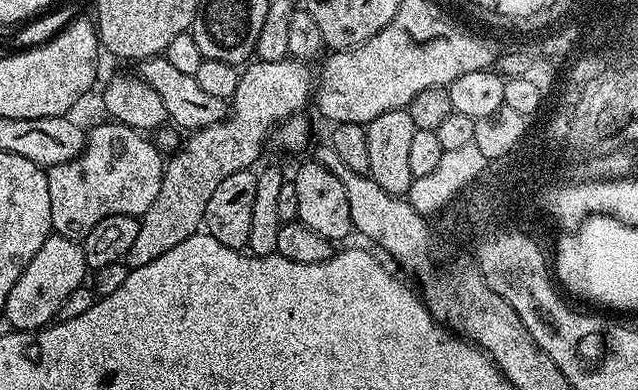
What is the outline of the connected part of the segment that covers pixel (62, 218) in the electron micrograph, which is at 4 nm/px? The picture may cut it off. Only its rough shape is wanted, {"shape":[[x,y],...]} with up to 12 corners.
{"shape":[[105,119],[48,166],[56,236],[144,217],[165,170],[144,132]]}

